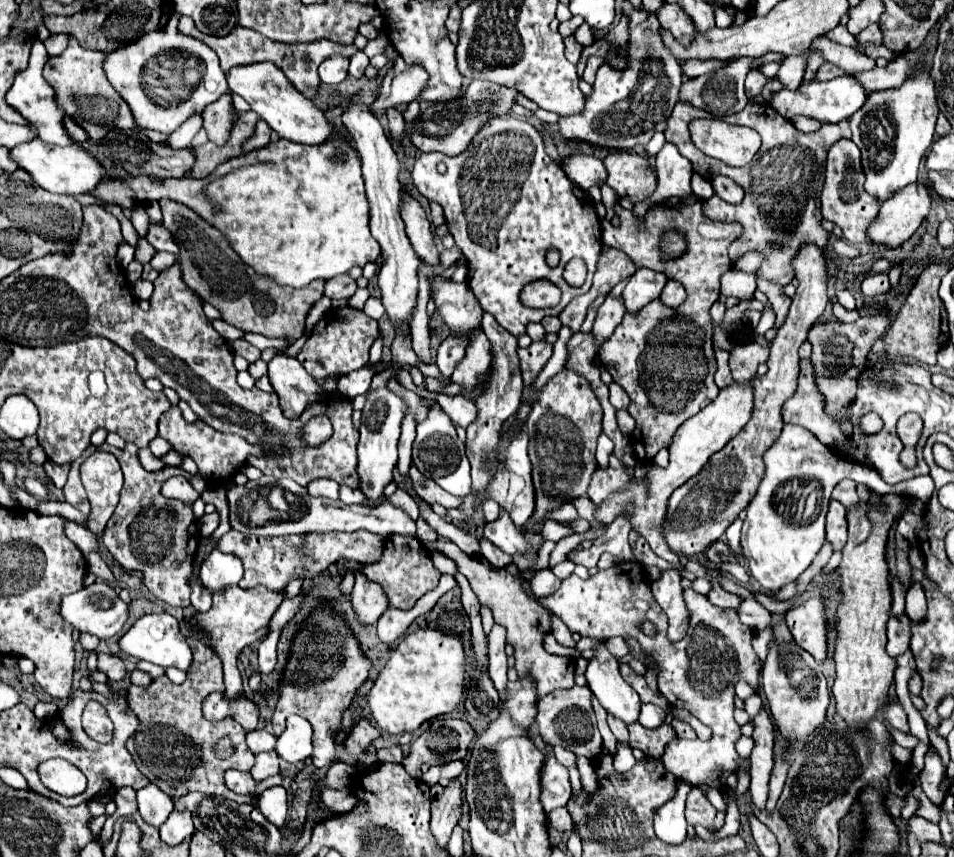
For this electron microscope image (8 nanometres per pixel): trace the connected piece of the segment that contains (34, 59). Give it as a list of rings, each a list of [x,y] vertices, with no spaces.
[[[36,38],[34,46],[32,46],[32,54],[30,54],[30,64],[28,64],[26,72],[18,74],[18,78],[14,80],[12,88],[6,94],[6,102],[14,110],[18,110],[32,128],[36,128],[38,138],[42,138],[44,142],[50,142],[50,144],[66,146],[66,142],[72,142],[72,140],[70,140],[68,132],[62,126],[62,110],[58,110],[58,104],[54,102],[54,90],[52,90],[52,86],[42,76],[42,68],[46,64],[46,60],[48,60],[48,52],[46,52],[42,40]]]

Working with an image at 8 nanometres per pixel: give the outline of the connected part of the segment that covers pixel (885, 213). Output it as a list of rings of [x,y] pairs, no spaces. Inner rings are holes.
[[[910,184],[902,190],[898,190],[894,196],[890,196],[884,204],[882,210],[878,214],[878,218],[870,224],[870,240],[874,244],[884,244],[884,248],[896,248],[902,242],[906,242],[916,230],[918,226],[924,222],[924,218],[930,212],[930,188],[924,184]]]

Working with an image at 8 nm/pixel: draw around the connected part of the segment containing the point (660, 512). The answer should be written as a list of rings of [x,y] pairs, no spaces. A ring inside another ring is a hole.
[[[736,382],[724,390],[720,390],[718,398],[714,402],[710,402],[704,410],[700,410],[694,418],[686,420],[674,434],[672,444],[668,448],[670,452],[670,462],[666,468],[650,464],[648,472],[644,476],[644,480],[636,480],[632,478],[632,482],[618,492],[612,492],[606,500],[602,500],[602,504],[596,506],[594,518],[608,526],[612,524],[618,516],[626,514],[630,520],[630,526],[634,532],[638,532],[642,538],[646,538],[646,542],[650,544],[652,552],[658,554],[660,558],[668,560],[668,562],[680,562],[680,558],[670,552],[664,534],[662,534],[662,524],[666,518],[666,508],[668,508],[668,498],[670,494],[682,486],[686,480],[690,480],[694,474],[698,474],[698,470],[702,470],[702,466],[708,462],[710,454],[722,450],[722,446],[726,446],[726,442],[730,442],[740,430],[742,426],[746,426],[746,422],[750,420],[750,410],[752,410],[752,394],[750,394],[750,384],[746,386],[738,386]],[[626,506],[632,506],[632,510],[626,510]]]

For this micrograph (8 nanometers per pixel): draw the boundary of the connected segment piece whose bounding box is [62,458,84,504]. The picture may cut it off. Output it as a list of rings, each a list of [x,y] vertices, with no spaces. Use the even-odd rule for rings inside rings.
[[[76,458],[76,460],[72,462],[72,470],[70,470],[68,482],[66,482],[66,486],[62,488],[62,490],[64,490],[64,498],[66,498],[66,502],[70,502],[70,504],[72,504],[72,494],[82,494],[82,490],[84,490],[82,482],[80,482],[80,464],[82,464],[82,462],[84,462],[84,460],[80,460],[80,458]]]

